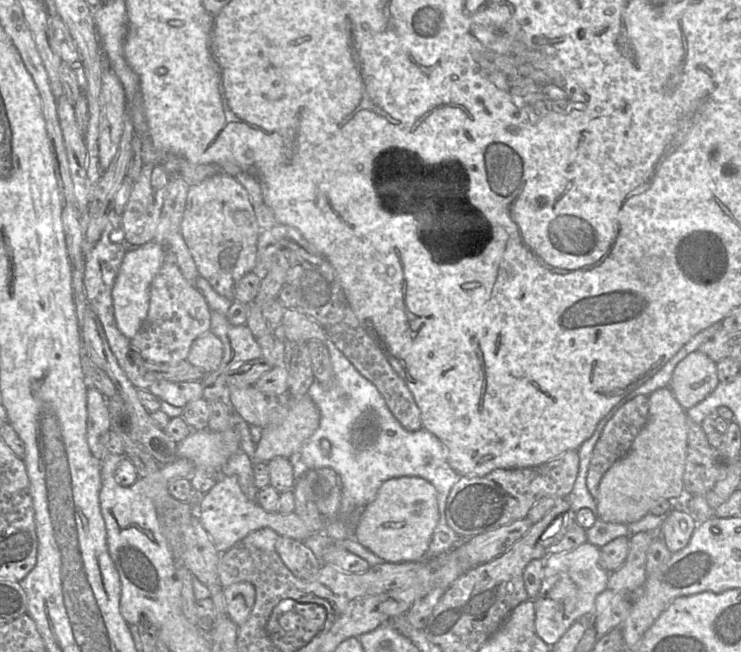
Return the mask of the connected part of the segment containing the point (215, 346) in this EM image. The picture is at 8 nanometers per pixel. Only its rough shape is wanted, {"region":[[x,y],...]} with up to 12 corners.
{"region":[[207,331],[186,360],[206,372],[219,368],[222,341]]}

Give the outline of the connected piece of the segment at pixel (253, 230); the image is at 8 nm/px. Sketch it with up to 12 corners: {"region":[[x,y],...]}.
{"region":[[218,172],[190,186],[180,232],[234,300],[257,264],[247,189]]}

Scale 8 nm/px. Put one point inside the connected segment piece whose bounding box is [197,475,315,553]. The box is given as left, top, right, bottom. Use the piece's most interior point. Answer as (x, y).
(228, 516)

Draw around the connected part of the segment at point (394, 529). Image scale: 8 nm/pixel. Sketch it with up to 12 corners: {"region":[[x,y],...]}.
{"region":[[391,478],[363,508],[353,537],[385,563],[426,554],[437,491]]}

